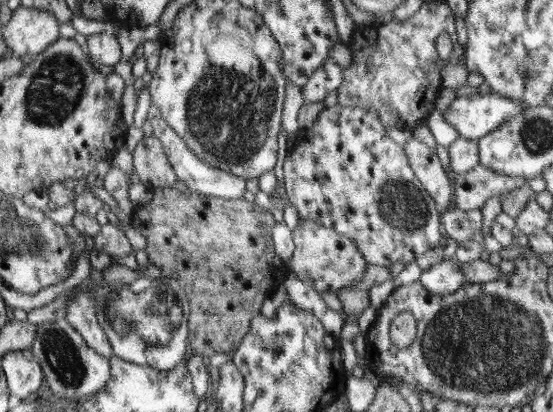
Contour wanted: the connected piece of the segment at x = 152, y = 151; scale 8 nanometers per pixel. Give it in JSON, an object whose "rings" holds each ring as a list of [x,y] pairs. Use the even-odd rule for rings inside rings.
{"rings":[[[144,136],[137,144],[133,154],[134,171],[138,173],[140,182],[160,189],[179,185],[159,138]]]}

